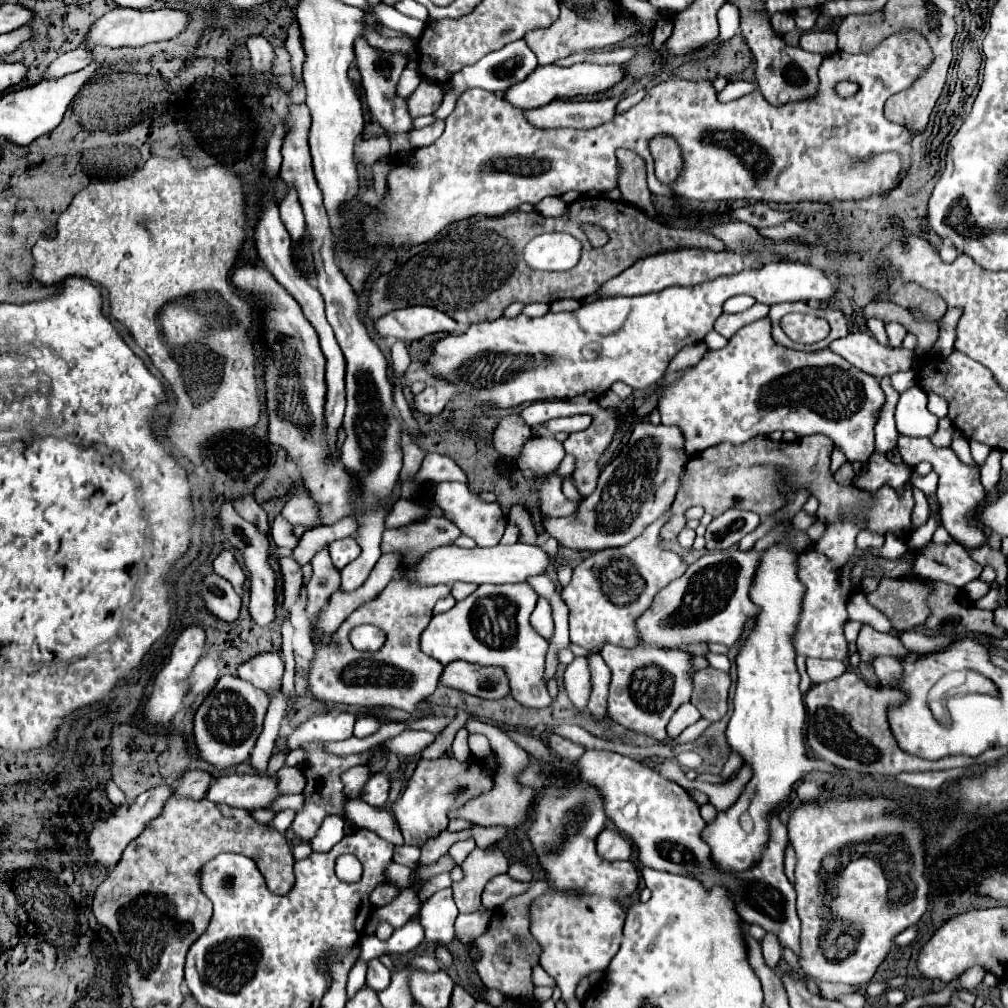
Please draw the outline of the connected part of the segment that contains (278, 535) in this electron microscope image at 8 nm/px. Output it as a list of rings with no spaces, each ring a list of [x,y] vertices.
[[[281,516],[275,518],[273,526],[271,526],[271,538],[275,542],[275,546],[283,546],[283,548],[295,548],[297,546],[297,538],[291,534],[291,524],[285,522]]]

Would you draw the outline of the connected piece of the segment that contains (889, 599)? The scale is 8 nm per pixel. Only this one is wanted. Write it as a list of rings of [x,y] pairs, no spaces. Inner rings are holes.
[[[883,578],[875,592],[867,594],[869,604],[879,608],[893,624],[895,632],[909,632],[929,618],[929,582],[913,578]]]

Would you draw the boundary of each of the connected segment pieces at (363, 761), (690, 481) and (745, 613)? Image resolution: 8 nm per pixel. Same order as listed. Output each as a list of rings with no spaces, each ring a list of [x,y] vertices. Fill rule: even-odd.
[[[305,742],[299,746],[303,752],[305,752],[305,766],[307,770],[315,772],[315,778],[317,778],[317,786],[313,790],[313,794],[305,794],[305,802],[303,802],[303,808],[297,810],[295,814],[295,820],[291,824],[291,830],[293,834],[303,840],[303,842],[311,842],[311,838],[317,834],[321,822],[327,818],[327,816],[339,816],[339,818],[347,818],[345,816],[345,804],[347,804],[347,796],[343,794],[343,782],[341,782],[341,774],[347,772],[349,768],[353,766],[369,766],[371,758],[375,756],[377,748],[369,748],[365,752],[359,752],[359,754],[349,754],[349,756],[339,756],[339,754],[333,754],[333,752],[327,752],[323,742]]]
[[[755,436],[745,444],[733,446],[733,444],[721,444],[721,446],[711,446],[709,450],[703,450],[701,454],[691,456],[691,460],[685,466],[685,472],[681,476],[681,486],[673,502],[673,518],[663,526],[663,536],[665,532],[669,536],[679,534],[679,530],[685,526],[685,510],[691,506],[703,506],[705,512],[711,516],[719,516],[729,508],[739,508],[739,510],[753,510],[761,518],[777,512],[783,508],[801,488],[809,490],[811,496],[819,500],[819,508],[823,512],[823,522],[829,524],[837,520],[843,514],[857,514],[861,504],[869,502],[869,492],[853,488],[853,486],[841,486],[833,480],[829,472],[829,458],[833,452],[833,442],[827,436],[807,436],[807,438],[797,438],[793,442],[773,442],[767,436]]]
[[[715,550],[703,554],[697,562],[687,566],[687,572],[673,584],[665,586],[653,600],[653,606],[641,614],[637,628],[641,642],[661,648],[675,648],[691,642],[719,642],[733,646],[745,624],[759,614],[749,598],[749,590],[761,562],[757,550]]]

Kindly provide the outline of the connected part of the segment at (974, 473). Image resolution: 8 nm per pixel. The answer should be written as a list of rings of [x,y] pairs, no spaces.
[[[899,436],[897,448],[899,448],[899,454],[907,466],[915,467],[919,462],[927,460],[933,464],[933,470],[939,474],[937,498],[941,502],[941,522],[943,522],[945,530],[965,550],[975,550],[975,548],[983,546],[985,532],[981,530],[981,526],[977,526],[977,522],[973,522],[973,514],[977,514],[977,510],[981,510],[981,506],[985,504],[985,490],[983,490],[981,480],[979,480],[979,468],[961,462],[951,448],[933,446],[931,440],[927,440],[927,438]]]

